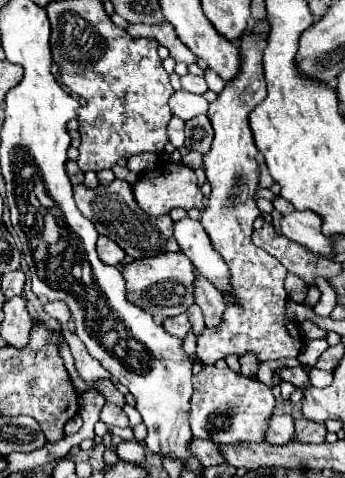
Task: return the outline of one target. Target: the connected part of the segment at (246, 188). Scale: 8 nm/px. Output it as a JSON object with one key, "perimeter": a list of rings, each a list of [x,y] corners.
{"perimeter":[[[257,21],[241,39],[241,71],[225,85],[217,99],[209,105],[209,119],[215,131],[211,151],[203,157],[207,181],[213,187],[209,205],[201,215],[211,243],[221,253],[231,269],[231,287],[239,297],[239,305],[227,303],[223,323],[219,329],[203,329],[199,335],[199,359],[205,365],[213,365],[217,359],[225,359],[229,353],[241,357],[253,351],[261,361],[279,361],[283,357],[297,357],[303,339],[297,323],[285,317],[287,293],[283,281],[287,269],[267,251],[259,249],[251,241],[253,221],[261,215],[255,203],[255,189],[259,185],[259,167],[255,161],[257,147],[249,129],[249,113],[265,99],[265,79],[261,69],[261,53],[267,41],[267,25]]]}

